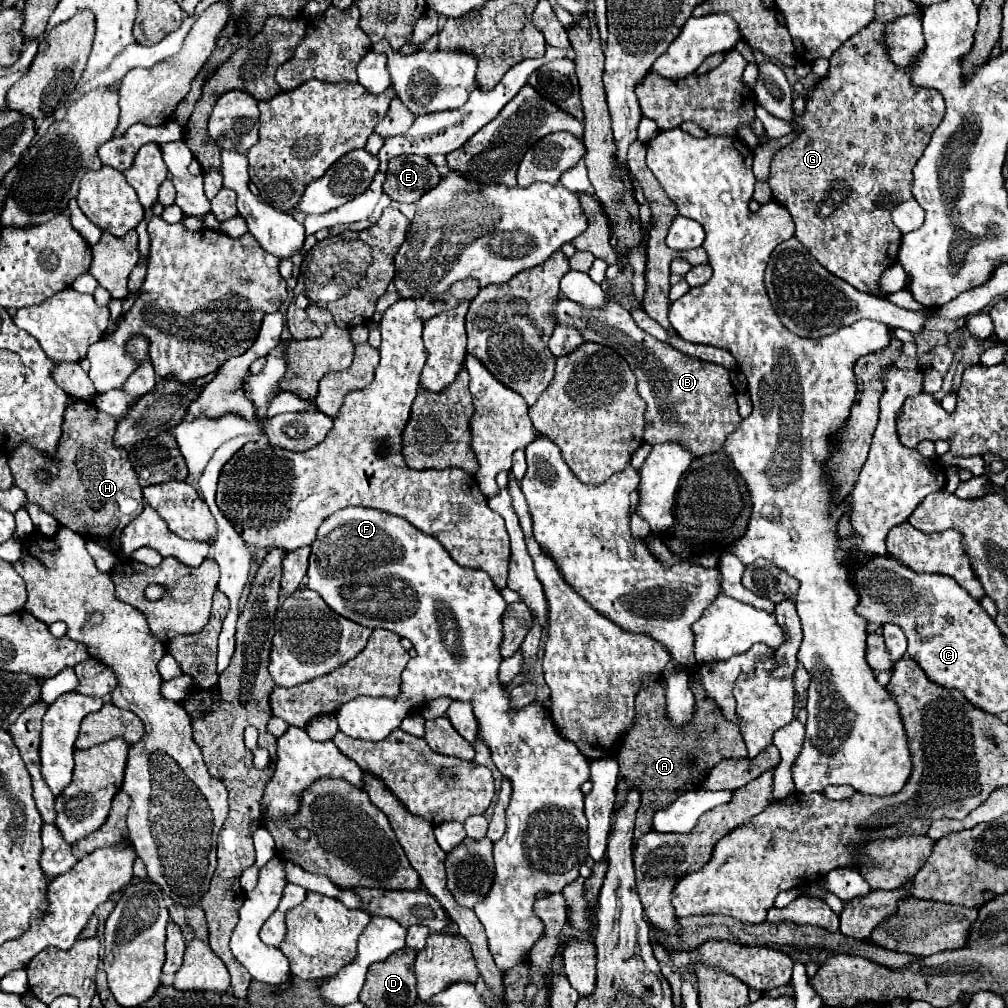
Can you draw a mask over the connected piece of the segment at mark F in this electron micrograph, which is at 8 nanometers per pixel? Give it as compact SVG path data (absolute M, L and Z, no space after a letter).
M346 507L324 519L312 543L308 589L320 593L328 607L342 617L370 629L390 629L400 637L410 639L418 651L416 659L410 659L402 671L402 691L398 697L356 697L338 709L336 721L342 733L354 739L380 741L390 735L390 731L398 729L408 713L420 709L422 703L428 703L430 699L448 697L452 701L472 703L478 721L478 735L490 749L498 771L512 783L512 797L506 809L506 833L498 843L494 843L494 883L488 897L474 907L474 913L486 929L490 953L498 969L512 969L526 959L530 947L534 947L540 935L544 935L543 922L532 915L536 895L540 891L562 891L578 877L578 861L586 861L588 857L584 795L580 791L580 785L588 781L588 759L576 751L574 743L560 737L542 703L534 701L520 709L510 705L510 693L498 679L498 667L502 661L502 613L506 609L504 597L494 587L488 573L460 567L452 561L436 537L418 531L402 517L368 507Z

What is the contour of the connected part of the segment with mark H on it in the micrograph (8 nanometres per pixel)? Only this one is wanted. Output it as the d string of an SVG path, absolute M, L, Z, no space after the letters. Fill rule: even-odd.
M70 397L56 459L44 459L44 455L40 455L40 451L32 451L32 447L16 447L16 451L8 455L14 485L26 491L32 503L40 505L62 527L100 543L112 553L116 553L122 529L144 509L142 487L138 485L128 453L114 445L116 427L118 419L96 409L92 401ZM38 467L48 469L52 479L46 483L36 481L34 471Z

